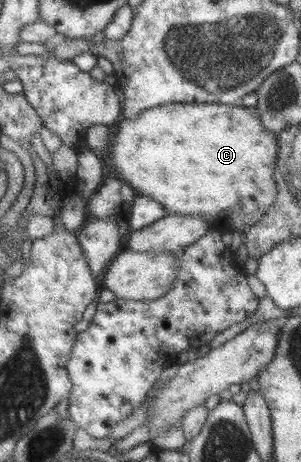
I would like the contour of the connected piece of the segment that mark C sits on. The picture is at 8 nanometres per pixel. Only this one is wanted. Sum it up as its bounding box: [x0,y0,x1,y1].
[105,103,278,234]

